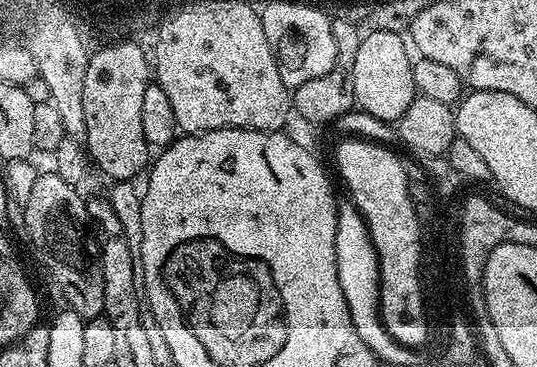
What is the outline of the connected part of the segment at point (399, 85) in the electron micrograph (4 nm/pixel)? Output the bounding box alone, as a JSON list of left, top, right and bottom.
[351,32,417,122]

